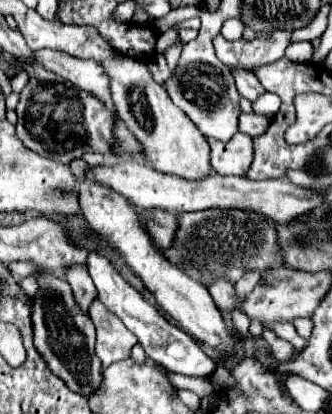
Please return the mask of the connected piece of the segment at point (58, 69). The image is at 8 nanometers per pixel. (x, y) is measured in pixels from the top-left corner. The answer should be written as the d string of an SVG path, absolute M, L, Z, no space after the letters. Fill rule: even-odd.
M40 50L32 54L32 60L36 60L40 66L48 68L50 72L70 80L82 90L92 92L98 96L108 108L112 108L110 88L108 88L108 74L104 72L102 64L96 64L94 60L80 60L74 56L68 56L60 50Z

